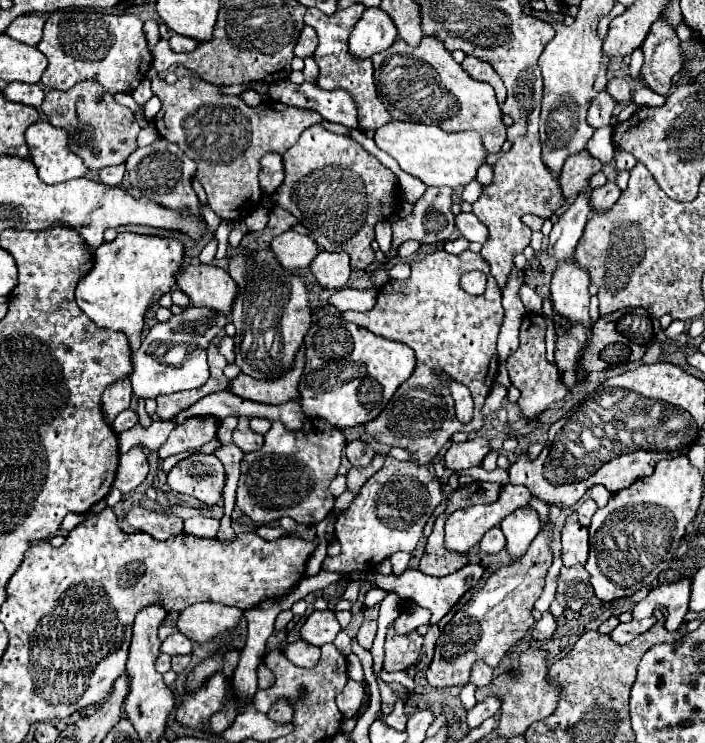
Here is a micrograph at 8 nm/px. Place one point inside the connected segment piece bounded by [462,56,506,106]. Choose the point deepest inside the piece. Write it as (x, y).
(479, 70)

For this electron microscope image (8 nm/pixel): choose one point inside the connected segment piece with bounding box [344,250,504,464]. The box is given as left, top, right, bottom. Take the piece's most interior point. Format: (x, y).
(451, 330)

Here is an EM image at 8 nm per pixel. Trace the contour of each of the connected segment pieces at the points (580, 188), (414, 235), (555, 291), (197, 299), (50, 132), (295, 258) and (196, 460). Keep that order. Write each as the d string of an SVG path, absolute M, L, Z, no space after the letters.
M588 150L572 154L566 158L560 174L560 188L564 198L576 198L582 192L590 190L590 178L602 170L602 162L592 158Z
M428 188L424 196L414 204L414 210L406 218L394 218L392 222L392 252L386 260L396 256L396 248L406 240L416 240L420 244L448 240L454 230L454 214L450 212L450 188Z
M574 260L558 264L552 276L552 296L550 296L554 312L572 324L582 324L584 328L590 328L592 322L588 316L590 300L588 286L590 286L588 272L576 266Z
M212 264L184 268L176 276L176 286L188 294L194 306L206 306L224 316L232 314L234 300L238 296L238 284L234 284L230 274Z
M38 120L26 130L30 160L38 168L44 184L58 184L72 178L82 178L88 168L68 150L68 136L62 128L54 128L46 120Z
M292 230L276 236L270 242L270 250L274 252L276 260L286 268L286 270L300 270L310 266L310 262L316 258L318 248L310 236L296 234Z
M192 454L168 472L168 486L174 492L194 496L208 506L216 506L222 500L224 484L224 464L208 454Z

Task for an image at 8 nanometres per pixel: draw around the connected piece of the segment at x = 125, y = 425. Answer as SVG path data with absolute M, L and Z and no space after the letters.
M124 410L124 412L120 412L118 416L116 416L116 420L112 422L112 428L114 428L114 432L122 432L122 430L130 430L134 424L136 424L136 412L134 410Z

